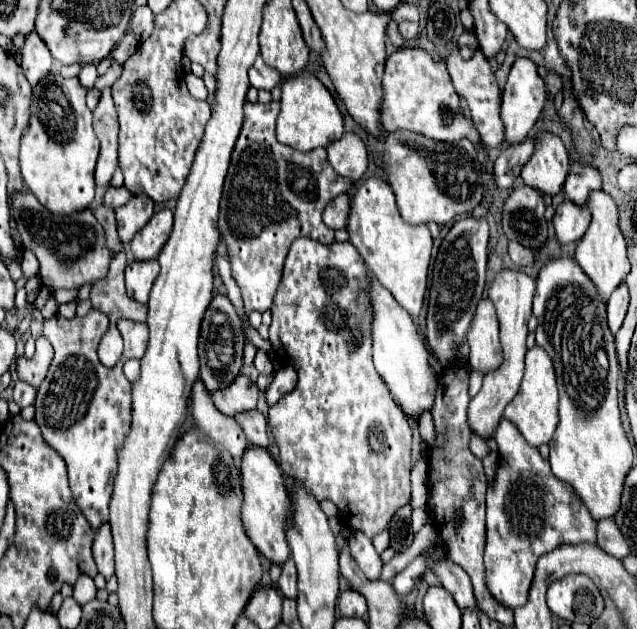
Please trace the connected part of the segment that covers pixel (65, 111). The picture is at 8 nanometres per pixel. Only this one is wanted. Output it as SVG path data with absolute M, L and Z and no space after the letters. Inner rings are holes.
M49 72L33 86L31 120L21 138L21 174L27 190L53 214L71 214L85 210L95 196L95 162L99 140L91 128L91 110L85 104L87 88L79 78L63 78Z

